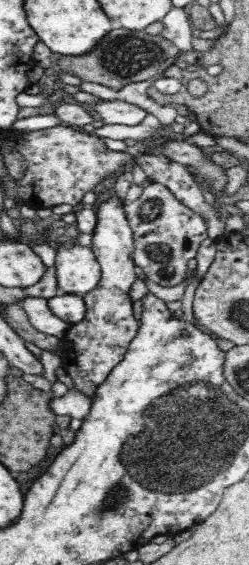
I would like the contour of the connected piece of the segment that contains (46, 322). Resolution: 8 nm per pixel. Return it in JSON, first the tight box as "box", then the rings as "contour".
{"box":[22,297,70,338],"contour":[[[28,297],[22,301],[22,305],[36,330],[64,338],[70,324],[52,314],[46,298]]]}

